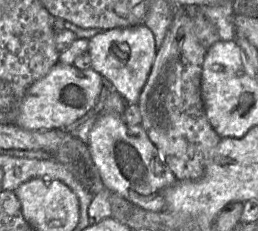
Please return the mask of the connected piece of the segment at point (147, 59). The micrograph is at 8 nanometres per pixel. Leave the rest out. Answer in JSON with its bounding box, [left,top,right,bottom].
[87,24,157,104]

